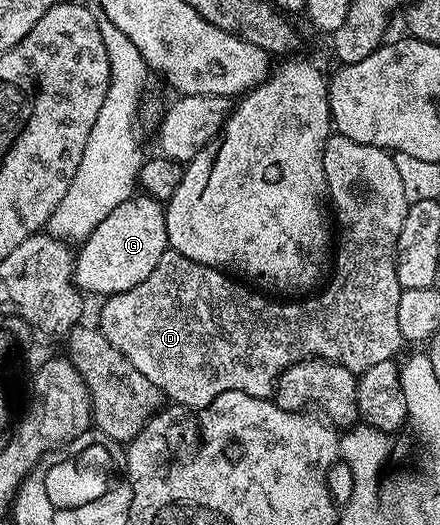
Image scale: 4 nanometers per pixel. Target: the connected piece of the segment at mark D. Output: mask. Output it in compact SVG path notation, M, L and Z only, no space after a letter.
M332 134L324 142L324 173L326 174L326 182L330 193L330 204L334 209L334 220L335 223L336 220L340 223L340 232L338 228L332 271L327 281L327 284L329 284L328 286L325 285L325 288L318 294L321 294L318 298L310 296L305 300L281 300L282 302L276 302L274 300L277 299L269 298L267 295L237 282L229 273L221 269L199 264L182 254L169 250L162 254L162 258L158 258L158 266L154 266L154 271L150 273L150 278L146 278L146 282L138 282L138 286L134 286L122 294L109 296L101 303L104 305L100 308L100 321L98 321L100 333L110 342L110 346L118 346L118 350L122 350L122 354L126 358L130 358L130 362L134 362L134 367L142 370L142 374L146 374L146 378L150 378L150 382L154 382L154 386L158 386L173 405L193 410L205 408L210 402L214 402L214 398L218 398L218 394L230 390L238 390L261 398L271 397L280 375L291 364L306 359L338 362L339 365L346 366L348 370L359 376L371 366L393 359L399 348L403 347L404 341L401 338L401 330L398 329L397 318L398 299L401 298L403 288L397 278L396 240L400 236L400 227L404 221L406 208L402 203L401 196L403 190L402 179L395 166L393 153L383 148L376 148L374 145L359 144L339 134Z

